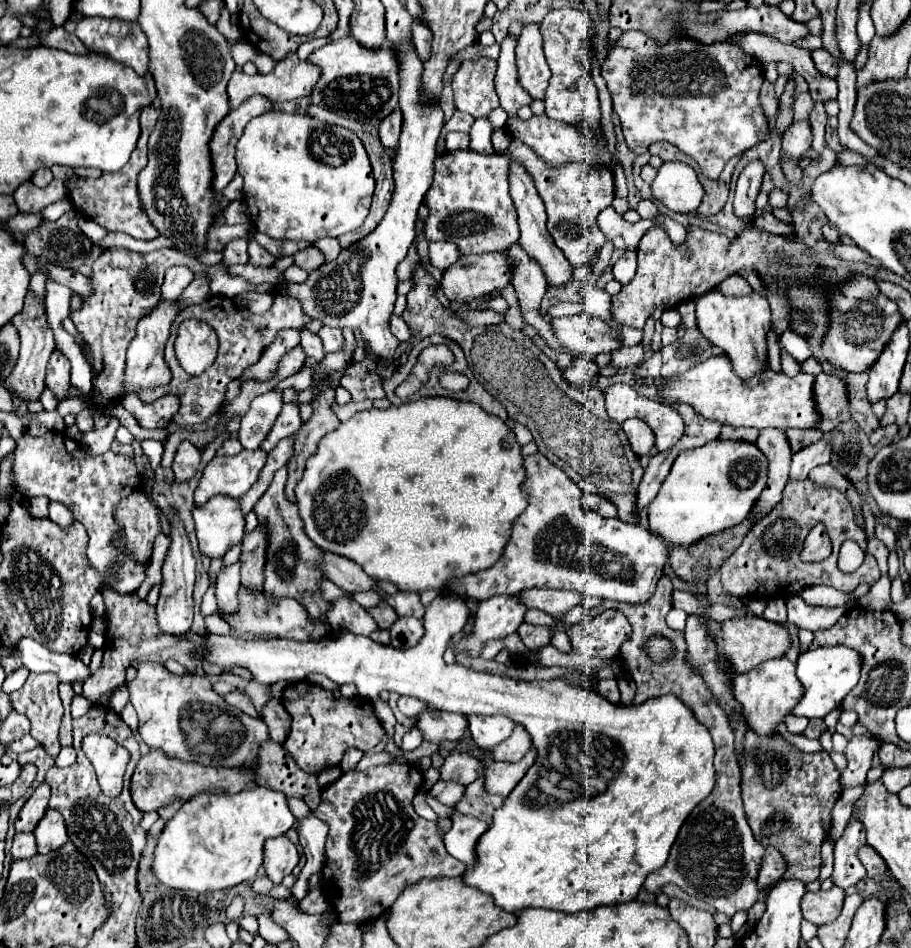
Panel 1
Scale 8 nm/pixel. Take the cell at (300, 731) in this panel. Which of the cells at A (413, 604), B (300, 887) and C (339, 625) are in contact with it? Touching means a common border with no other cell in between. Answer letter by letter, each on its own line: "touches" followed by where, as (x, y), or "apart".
A: apart
B: apart
C: apart

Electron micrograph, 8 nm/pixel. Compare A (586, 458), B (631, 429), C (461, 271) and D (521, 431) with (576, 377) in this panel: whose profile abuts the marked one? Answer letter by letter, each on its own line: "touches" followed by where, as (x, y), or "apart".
A: touches (569, 381)
B: apart
C: apart
D: apart

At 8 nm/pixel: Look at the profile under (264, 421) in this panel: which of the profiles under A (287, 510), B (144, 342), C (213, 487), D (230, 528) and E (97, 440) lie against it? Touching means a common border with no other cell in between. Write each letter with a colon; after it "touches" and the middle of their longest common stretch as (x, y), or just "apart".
A: apart
B: apart
C: touches (252, 449)
D: apart
E: apart

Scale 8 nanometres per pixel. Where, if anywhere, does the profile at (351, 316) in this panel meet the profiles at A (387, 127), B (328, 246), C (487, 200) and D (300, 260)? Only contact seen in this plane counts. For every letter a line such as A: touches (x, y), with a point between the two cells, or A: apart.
A: touches (401, 126)
B: touches (335, 258)
C: touches (432, 179)
D: touches (317, 267)

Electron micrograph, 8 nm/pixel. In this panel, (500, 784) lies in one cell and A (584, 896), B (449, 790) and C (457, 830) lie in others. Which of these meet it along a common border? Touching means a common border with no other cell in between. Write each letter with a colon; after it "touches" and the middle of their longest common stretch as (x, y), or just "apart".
A: touches (525, 772)
B: apart
C: apart

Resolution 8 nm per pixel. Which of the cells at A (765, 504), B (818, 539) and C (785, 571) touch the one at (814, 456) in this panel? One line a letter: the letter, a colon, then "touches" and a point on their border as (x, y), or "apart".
A: touches (790, 466)
B: apart
C: touches (797, 480)

